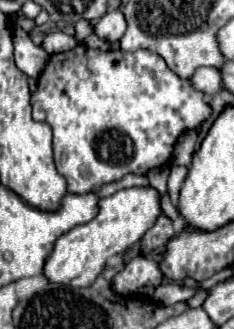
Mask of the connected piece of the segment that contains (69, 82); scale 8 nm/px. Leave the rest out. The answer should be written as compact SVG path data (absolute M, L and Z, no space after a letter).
M76 46L74 50L68 52L60 52L60 54L52 54L44 72L40 74L38 80L38 90L32 94L32 118L34 120L42 120L48 122L54 134L54 160L56 160L56 168L58 172L66 178L68 182L68 192L72 194L88 194L88 192L96 192L100 190L100 186L120 180L126 174L146 174L152 168L160 168L164 166L174 150L174 144L178 140L178 136L184 130L196 128L198 124L202 124L208 116L210 116L210 106L202 100L202 92L194 90L192 84L188 80L178 78L164 62L162 56L156 56L156 52L148 52L148 50L136 50L136 52L124 52L124 50L108 50L108 52L100 52L100 50L88 50L84 46Z

